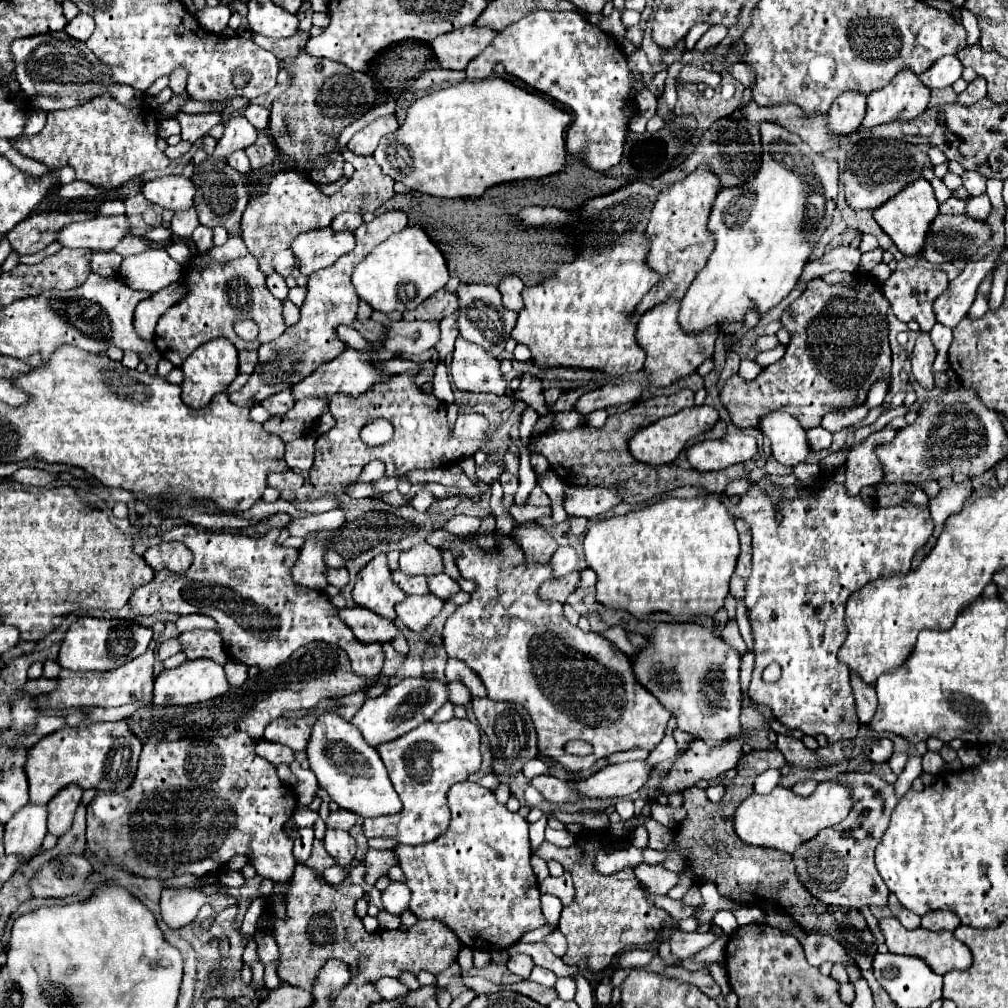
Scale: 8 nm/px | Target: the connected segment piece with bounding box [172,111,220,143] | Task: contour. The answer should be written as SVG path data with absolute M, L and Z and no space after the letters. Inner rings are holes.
M178 111L176 115L172 115L172 119L176 119L182 127L182 139L196 143L200 137L204 137L216 123L220 123L220 113L198 113L198 115L188 115Z

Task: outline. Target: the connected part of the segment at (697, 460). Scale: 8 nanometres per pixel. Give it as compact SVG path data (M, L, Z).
M726 433L722 439L694 443L686 449L688 463L698 471L718 471L752 459L758 443L748 433Z

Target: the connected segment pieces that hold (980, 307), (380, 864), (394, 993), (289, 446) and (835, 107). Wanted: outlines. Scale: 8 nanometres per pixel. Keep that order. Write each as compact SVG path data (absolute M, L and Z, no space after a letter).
M988 275L988 277L984 279L984 283L982 283L982 285L980 285L980 287L978 288L976 299L969 309L968 316L971 319L978 319L982 317L986 313L986 311L989 310L989 298L987 295L990 292L991 284L992 275Z
M369 849L363 863L366 867L366 879L374 879L376 883L378 877L386 875L388 869L398 861L392 850Z
M392 977L378 979L378 983L374 987L382 995L382 999L398 999L402 993L408 991L406 985L402 985L398 979L392 979Z
M300 437L290 443L286 443L286 463L290 469L300 469L300 471L310 471L312 461L314 461L314 443L316 437Z
M846 91L838 95L828 111L830 131L836 135L846 135L862 125L866 115L866 95L856 95L856 91Z

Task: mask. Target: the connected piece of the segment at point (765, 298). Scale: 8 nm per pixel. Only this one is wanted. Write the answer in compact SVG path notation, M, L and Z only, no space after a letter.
M762 121L760 133L764 151L754 179L742 187L724 187L714 201L708 227L714 231L716 247L682 299L678 321L684 331L702 331L714 323L742 321L746 309L764 313L778 305L794 289L802 267L810 261L822 233L832 223L838 199L838 161L814 153L796 133L778 123Z

